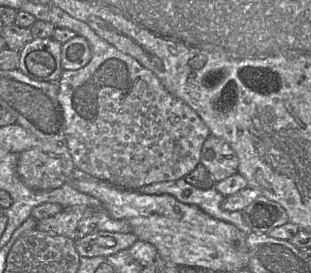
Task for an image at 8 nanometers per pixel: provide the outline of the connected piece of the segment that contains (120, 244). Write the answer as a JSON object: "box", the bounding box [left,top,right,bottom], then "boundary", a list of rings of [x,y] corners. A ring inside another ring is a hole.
{"box":[75,230,137,257],"boundary":[[[95,230],[75,241],[75,248],[80,257],[108,257],[121,250],[129,249],[137,237],[132,232],[117,233]]]}

